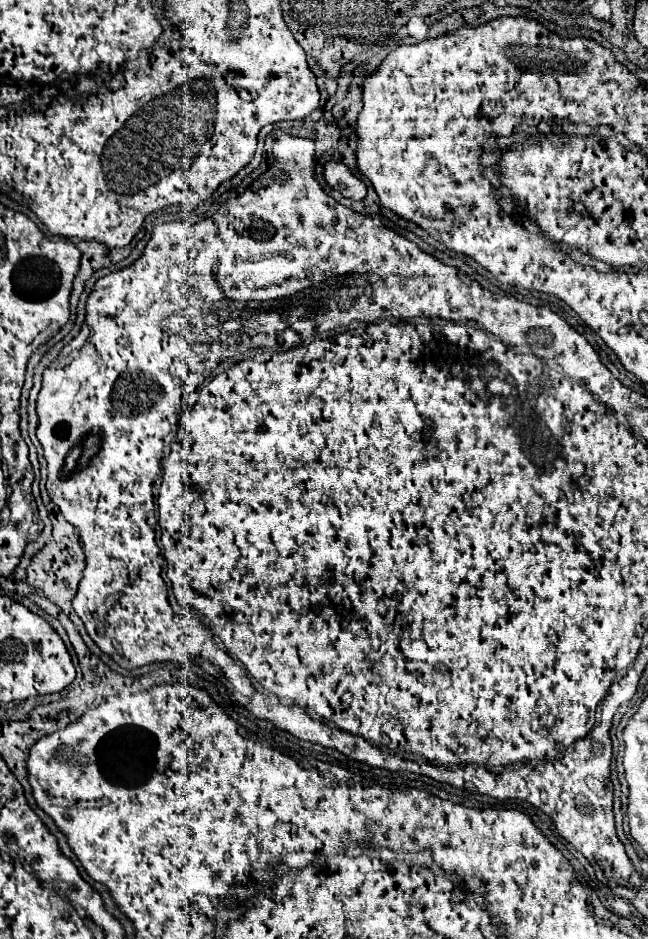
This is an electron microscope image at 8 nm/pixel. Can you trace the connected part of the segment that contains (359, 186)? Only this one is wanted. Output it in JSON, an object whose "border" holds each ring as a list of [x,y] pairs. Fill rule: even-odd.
{"border":[[[326,162],[322,168],[322,176],[326,186],[330,190],[336,190],[344,198],[362,200],[366,196],[366,184],[354,172],[350,172],[344,164]]]}

